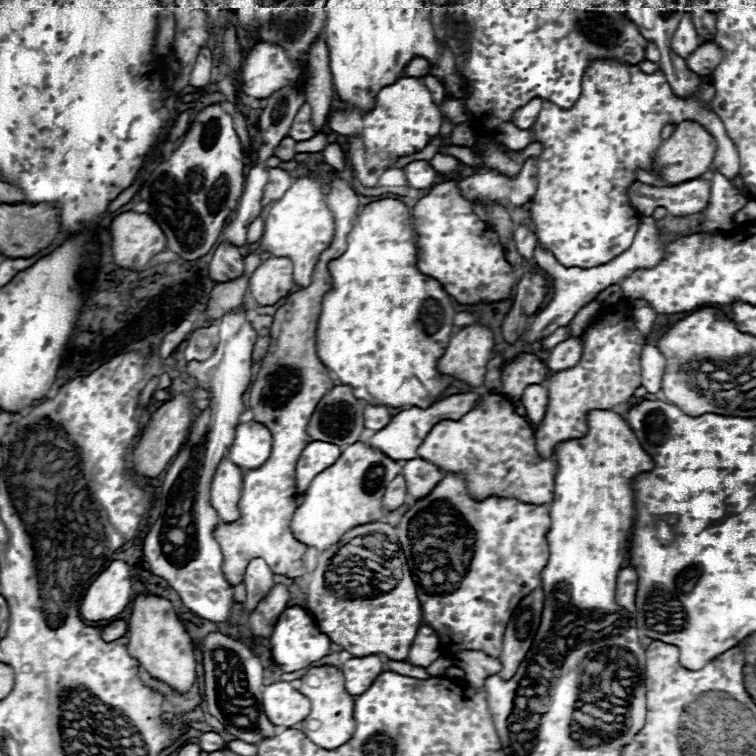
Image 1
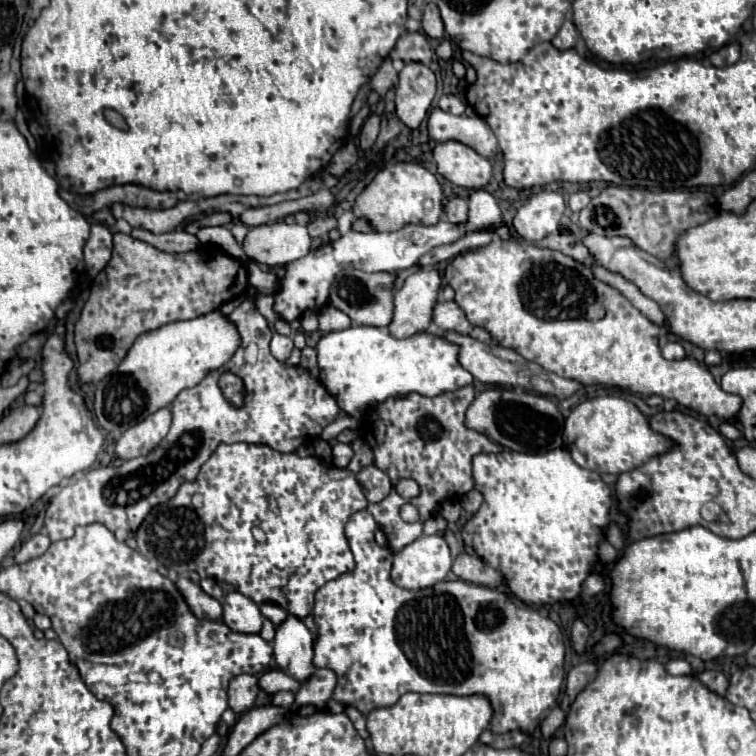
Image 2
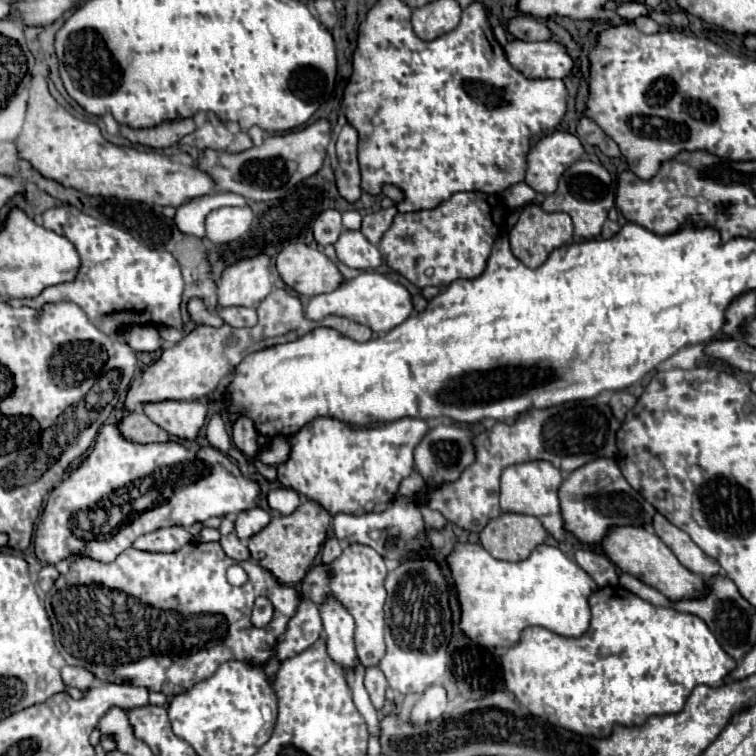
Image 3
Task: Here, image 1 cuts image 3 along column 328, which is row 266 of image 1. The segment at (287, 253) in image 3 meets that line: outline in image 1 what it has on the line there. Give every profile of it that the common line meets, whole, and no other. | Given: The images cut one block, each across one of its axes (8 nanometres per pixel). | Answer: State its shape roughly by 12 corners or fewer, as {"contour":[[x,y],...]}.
{"contour":[[264,260],[250,294],[272,306],[292,290],[292,262]]}

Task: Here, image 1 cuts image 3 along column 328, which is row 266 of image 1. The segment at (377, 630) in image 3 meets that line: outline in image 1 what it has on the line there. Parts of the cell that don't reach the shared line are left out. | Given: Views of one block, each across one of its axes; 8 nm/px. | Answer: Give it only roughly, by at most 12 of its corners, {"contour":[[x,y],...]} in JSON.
{"contour":[[592,60],[572,108],[542,100],[526,206],[562,266],[632,244],[628,188],[662,128],[722,120],[664,74]]}

